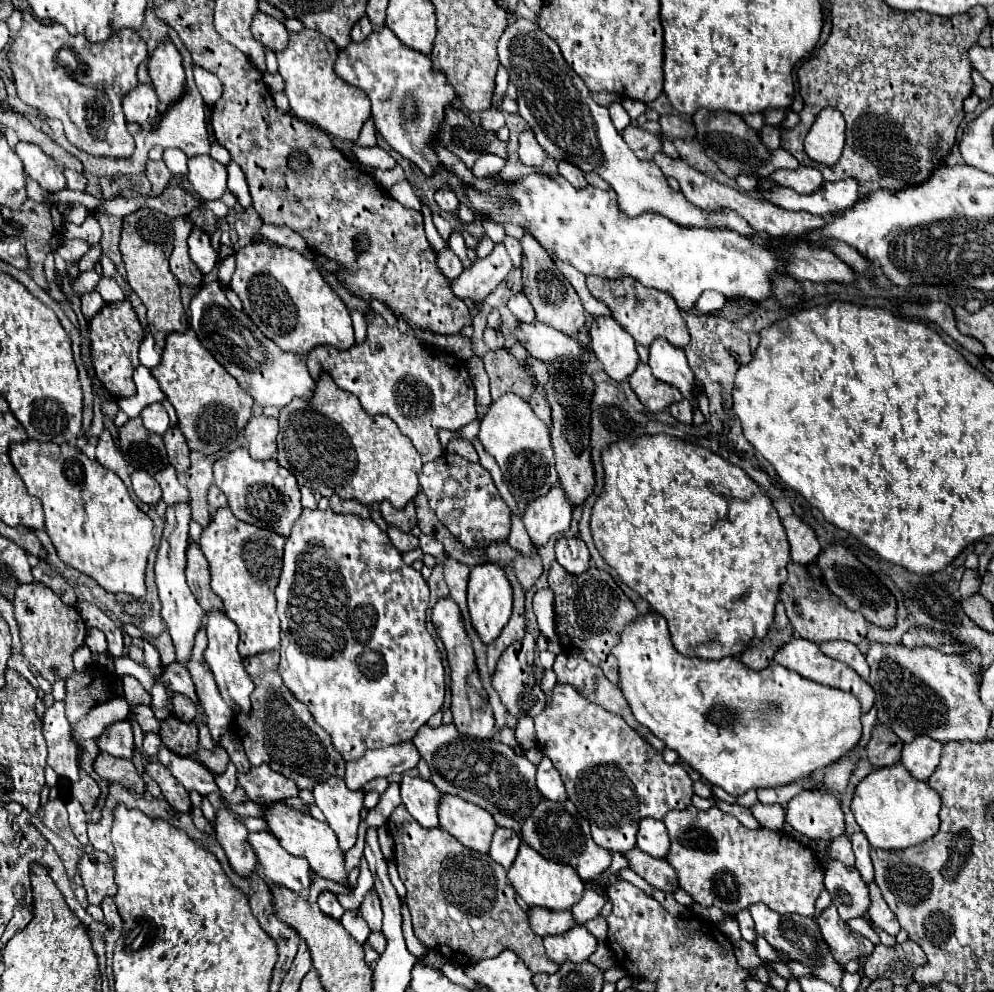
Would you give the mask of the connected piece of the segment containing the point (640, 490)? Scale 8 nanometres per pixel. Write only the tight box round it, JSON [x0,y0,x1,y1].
[591,435,789,659]

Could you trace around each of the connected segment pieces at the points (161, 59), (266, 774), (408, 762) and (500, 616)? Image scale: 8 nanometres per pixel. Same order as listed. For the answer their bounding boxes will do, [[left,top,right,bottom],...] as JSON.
[[147,39,185,105],[237,765,299,803],[345,741,419,789],[467,563,513,645]]

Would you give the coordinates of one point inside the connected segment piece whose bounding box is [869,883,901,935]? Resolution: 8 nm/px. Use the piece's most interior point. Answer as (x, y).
(879, 913)

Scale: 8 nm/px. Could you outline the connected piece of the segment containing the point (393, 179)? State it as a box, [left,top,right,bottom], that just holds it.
[371,165,405,191]

